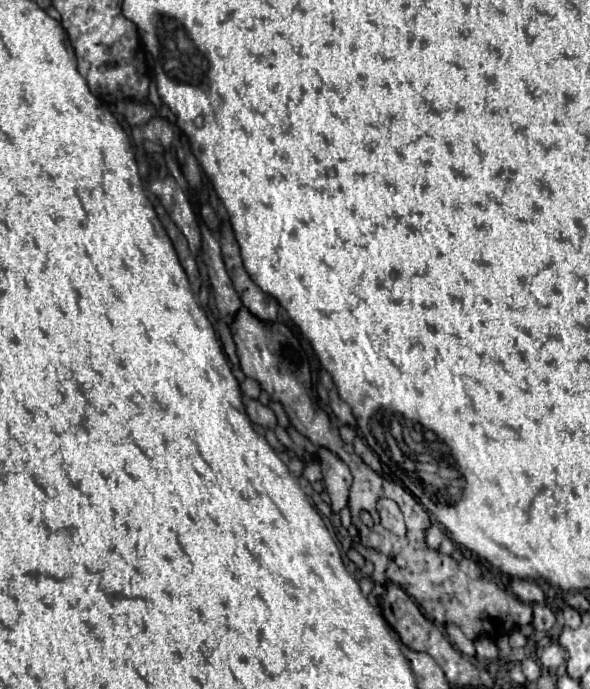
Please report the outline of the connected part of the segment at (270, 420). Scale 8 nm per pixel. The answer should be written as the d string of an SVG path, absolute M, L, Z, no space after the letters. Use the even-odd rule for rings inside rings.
M246 398L246 410L248 410L248 416L254 424L264 426L264 428L276 428L276 416L268 406L260 404L258 400Z

